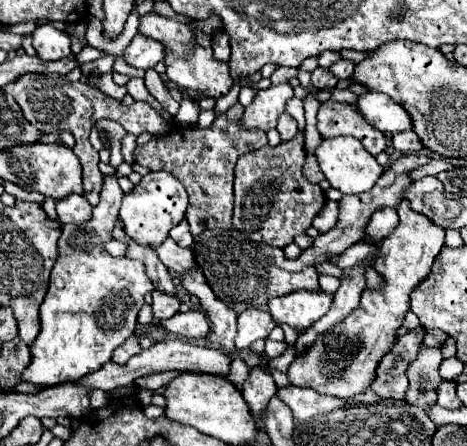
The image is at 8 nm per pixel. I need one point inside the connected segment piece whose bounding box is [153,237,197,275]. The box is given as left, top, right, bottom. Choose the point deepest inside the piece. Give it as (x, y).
(175, 258)

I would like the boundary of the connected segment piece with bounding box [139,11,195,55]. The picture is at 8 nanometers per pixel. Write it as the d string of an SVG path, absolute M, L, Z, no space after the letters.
M155 11L141 15L139 33L159 43L165 43L171 51L177 51L177 55L185 55L185 51L189 53L191 47L195 45L195 35L191 33L187 23L161 17Z

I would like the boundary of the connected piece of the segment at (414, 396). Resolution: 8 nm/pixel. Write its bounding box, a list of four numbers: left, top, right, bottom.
[405,345,443,409]

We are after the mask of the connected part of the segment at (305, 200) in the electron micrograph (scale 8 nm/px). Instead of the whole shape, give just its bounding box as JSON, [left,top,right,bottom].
[233,135,327,247]

